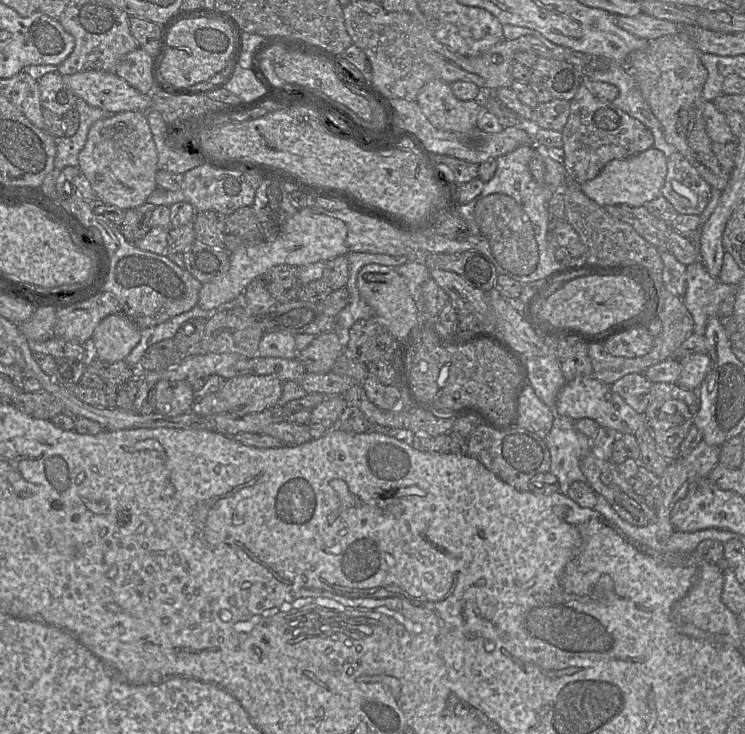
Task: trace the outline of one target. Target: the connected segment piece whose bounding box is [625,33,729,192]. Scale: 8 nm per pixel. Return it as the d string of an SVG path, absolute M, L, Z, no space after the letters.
M686 34L665 35L647 41L641 49L632 52L625 62L625 68L662 125L667 143L689 161L712 189L722 192L729 173L720 167L706 132L702 115L702 91L707 70L700 62L700 53Z

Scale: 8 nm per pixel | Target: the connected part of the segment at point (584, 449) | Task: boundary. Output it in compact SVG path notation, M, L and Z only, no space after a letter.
M555 414L550 432L544 439L550 451L550 471L559 481L559 492L567 495L572 483L586 482L587 479L580 469L580 460L591 451L591 439L580 433L575 427L575 420L570 417Z

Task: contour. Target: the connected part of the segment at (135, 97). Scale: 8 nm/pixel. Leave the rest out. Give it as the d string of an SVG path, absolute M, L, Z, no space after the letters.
M84 70L62 75L62 79L78 98L110 113L147 112L151 108L151 95L141 94L115 72Z

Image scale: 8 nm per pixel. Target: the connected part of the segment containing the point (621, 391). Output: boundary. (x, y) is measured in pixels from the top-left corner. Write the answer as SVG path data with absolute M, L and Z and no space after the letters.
M628 374L610 387L637 413L644 414L649 404L652 382L644 374Z

